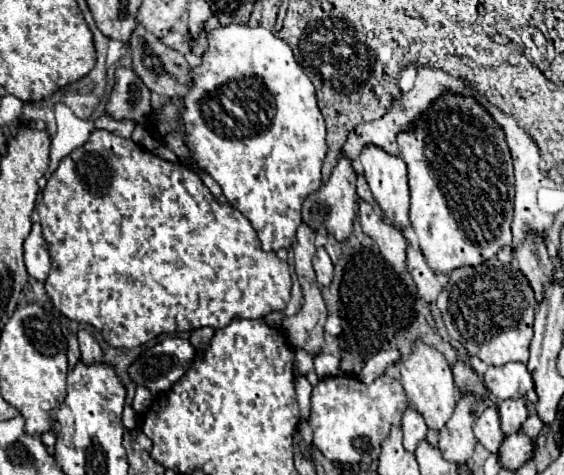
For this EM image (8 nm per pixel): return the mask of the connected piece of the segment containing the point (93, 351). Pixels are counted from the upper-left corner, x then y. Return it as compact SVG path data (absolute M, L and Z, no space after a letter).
M80 330L78 332L78 342L80 342L80 350L82 350L82 362L98 362L102 358L102 348L96 342L92 332Z

